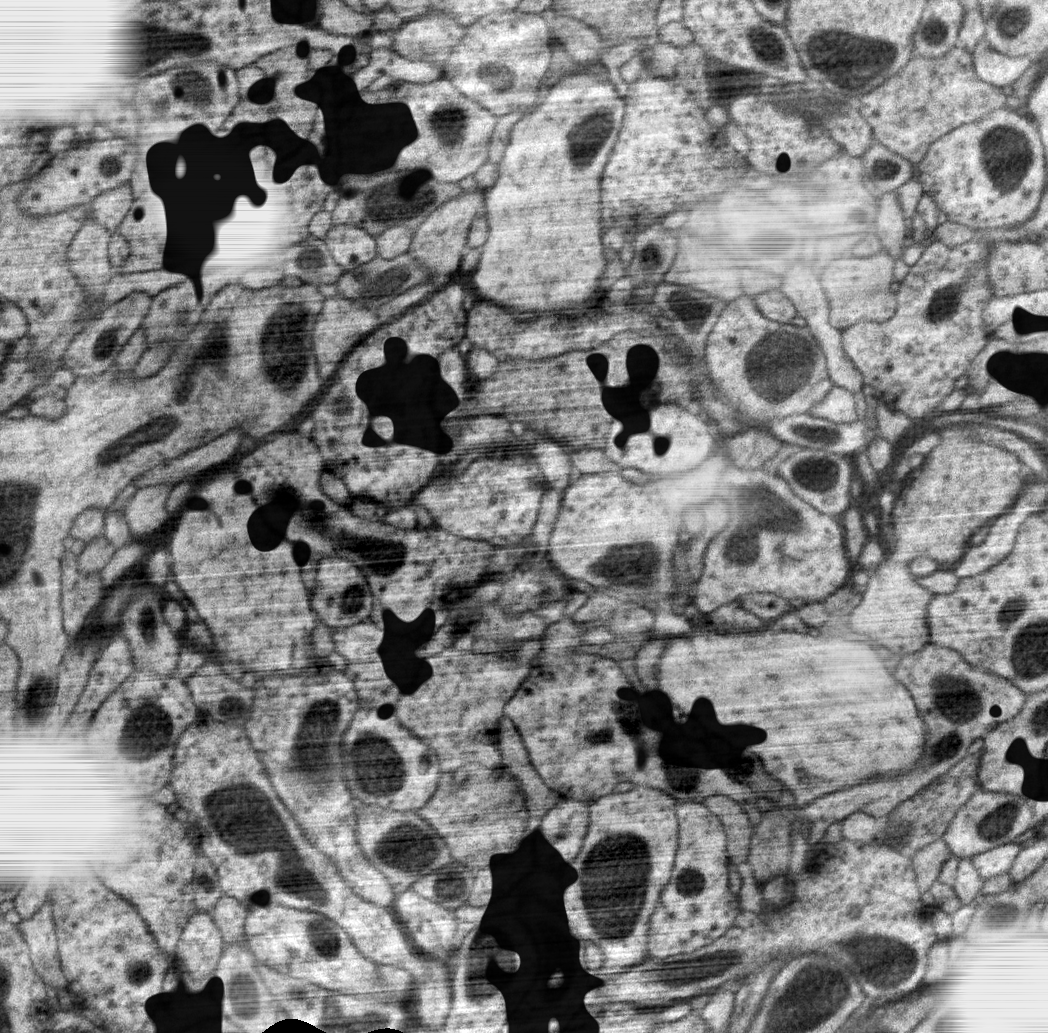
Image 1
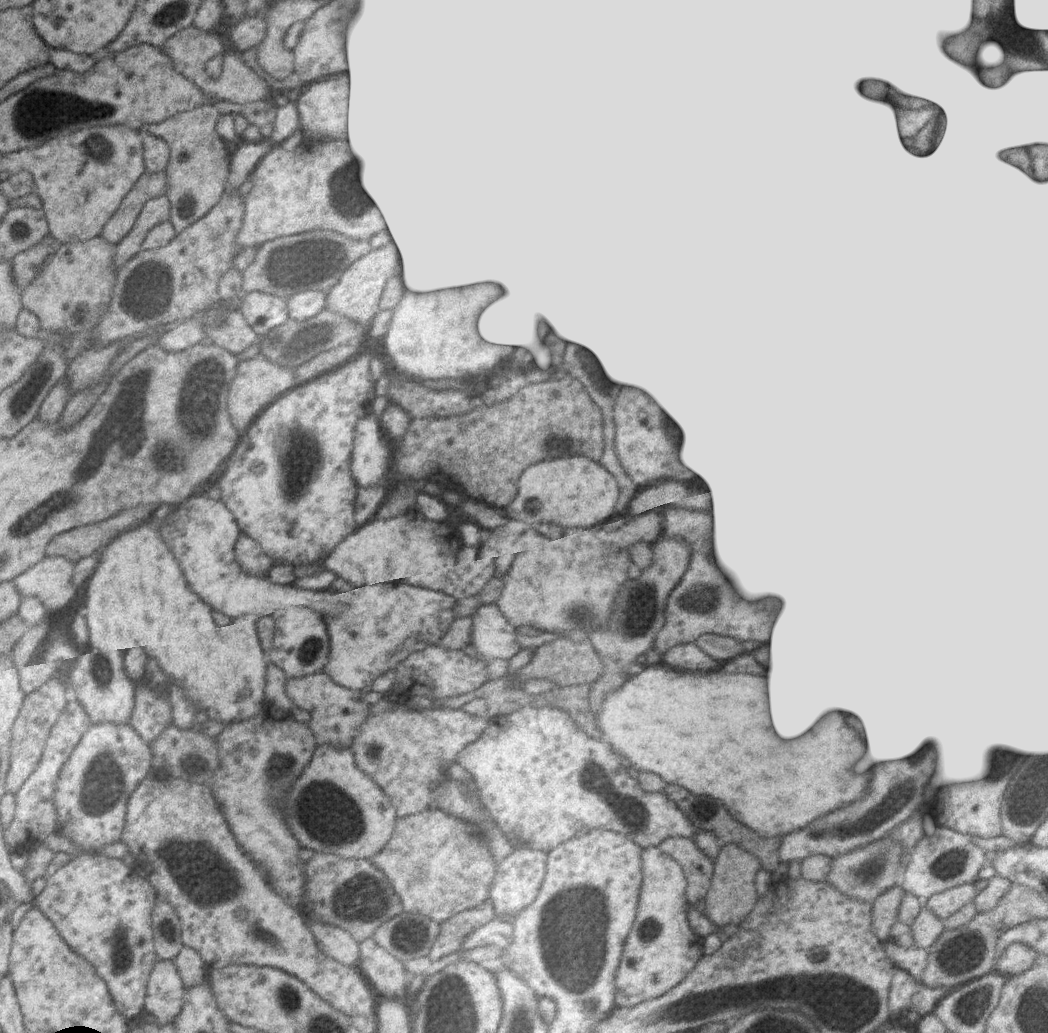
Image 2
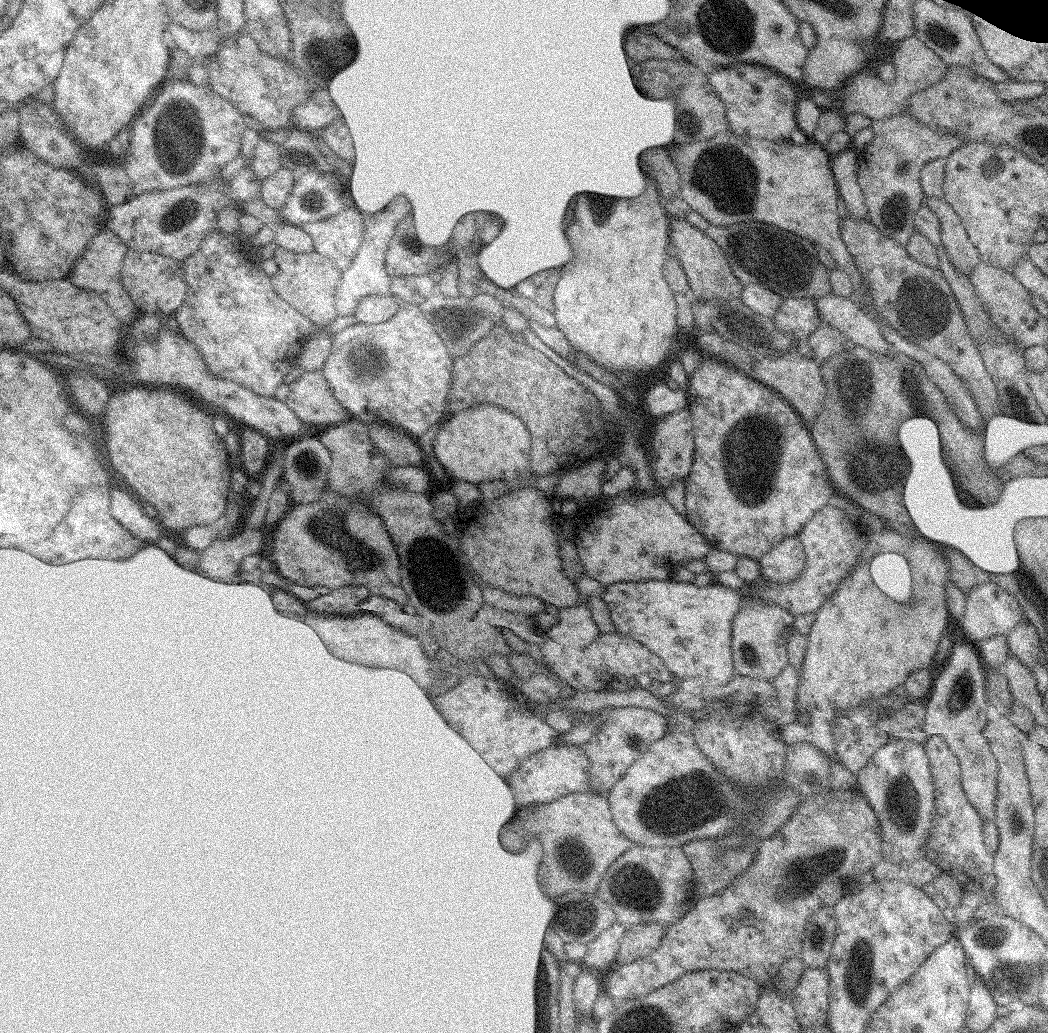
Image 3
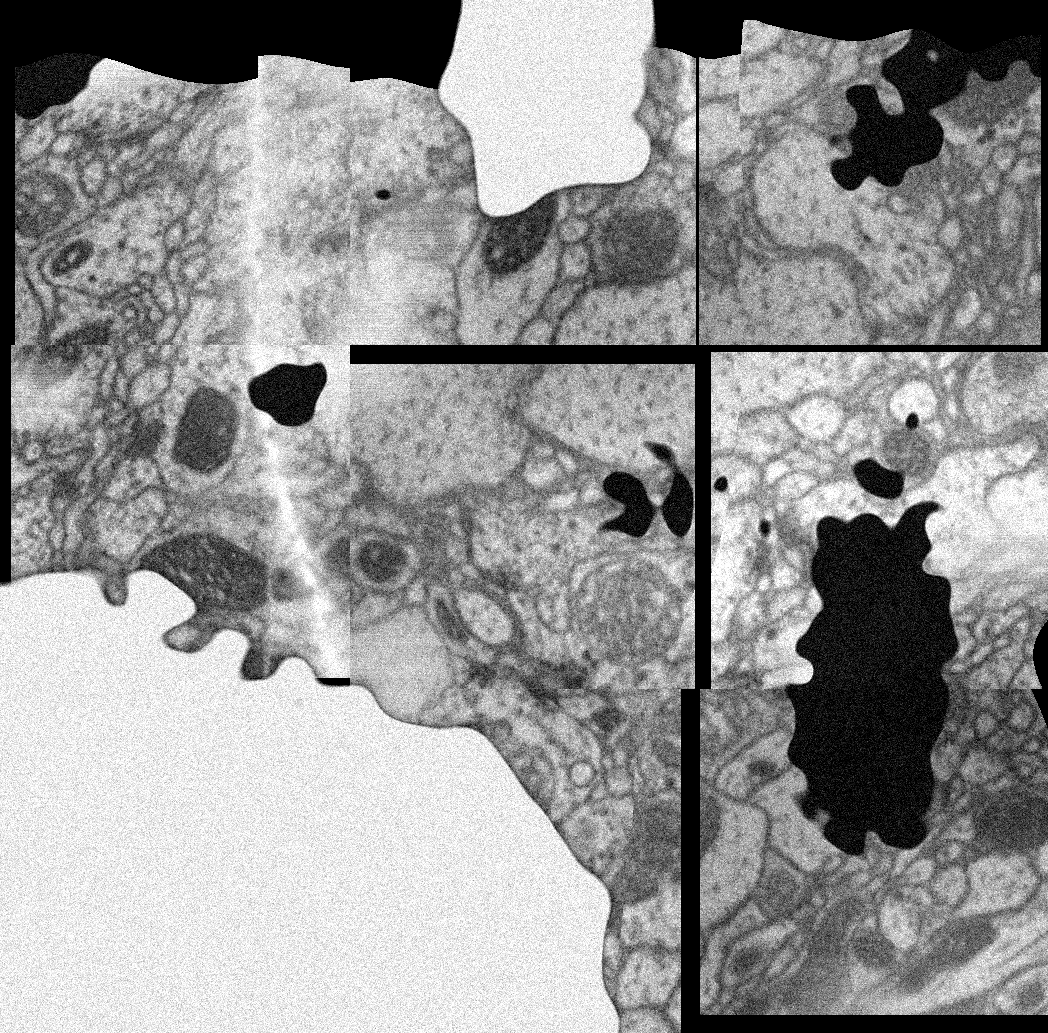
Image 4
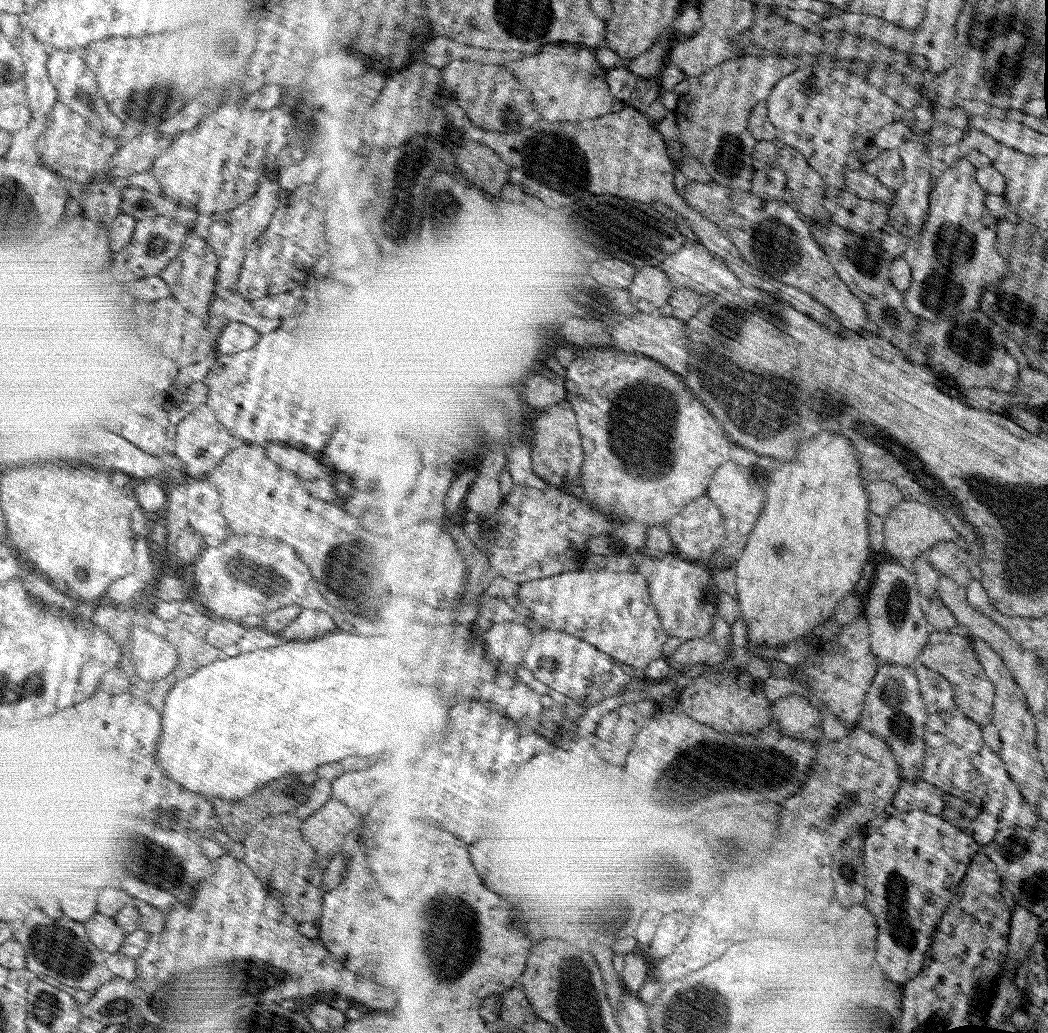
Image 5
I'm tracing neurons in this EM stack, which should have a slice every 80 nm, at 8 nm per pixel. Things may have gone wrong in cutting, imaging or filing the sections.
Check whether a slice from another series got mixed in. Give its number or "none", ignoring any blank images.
4

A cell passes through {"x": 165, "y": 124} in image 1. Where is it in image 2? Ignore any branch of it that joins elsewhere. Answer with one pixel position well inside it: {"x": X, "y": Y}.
{"x": 81, "y": 179}

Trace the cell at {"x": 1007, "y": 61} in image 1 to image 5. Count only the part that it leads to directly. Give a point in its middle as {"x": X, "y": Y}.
{"x": 12, "y": 119}

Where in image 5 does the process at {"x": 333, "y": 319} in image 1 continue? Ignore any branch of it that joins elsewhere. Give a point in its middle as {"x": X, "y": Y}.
{"x": 663, "y": 339}

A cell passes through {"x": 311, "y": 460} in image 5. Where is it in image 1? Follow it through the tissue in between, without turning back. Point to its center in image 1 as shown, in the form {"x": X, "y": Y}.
{"x": 751, "y": 448}

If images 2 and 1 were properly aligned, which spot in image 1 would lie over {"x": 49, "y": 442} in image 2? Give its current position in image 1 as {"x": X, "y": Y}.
{"x": 138, "y": 374}

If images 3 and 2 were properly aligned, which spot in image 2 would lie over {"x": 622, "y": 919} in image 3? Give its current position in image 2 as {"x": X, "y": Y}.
{"x": 365, "y": 929}

